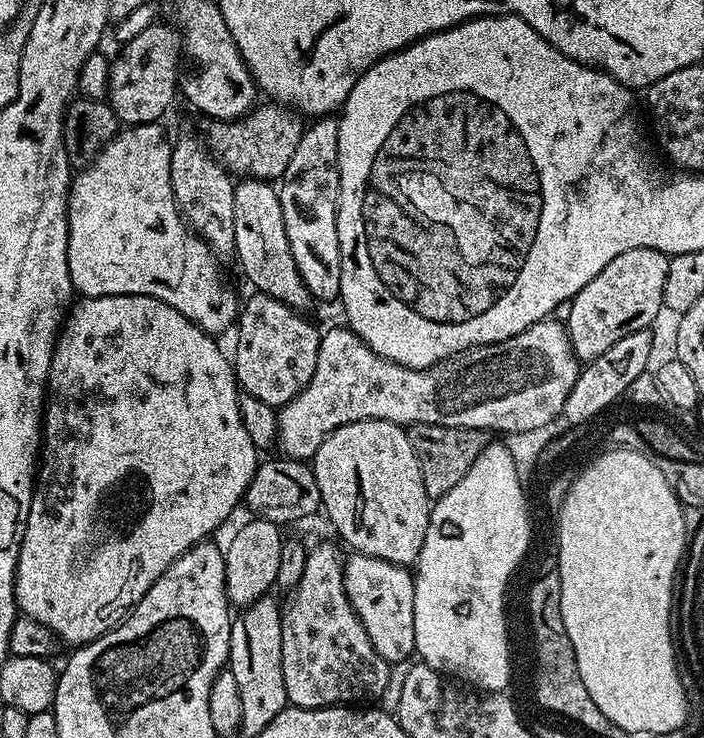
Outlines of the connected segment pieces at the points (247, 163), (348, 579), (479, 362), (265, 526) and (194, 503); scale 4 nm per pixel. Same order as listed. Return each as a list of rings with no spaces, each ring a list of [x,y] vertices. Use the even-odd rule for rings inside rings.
[[[264,102],[238,120],[208,120],[203,143],[219,164],[236,178],[276,182],[290,166],[290,158],[302,138],[305,121],[293,109],[275,102]]]
[[[352,552],[343,561],[345,593],[350,606],[369,636],[373,648],[392,666],[416,651],[414,642],[414,590],[416,582],[407,567],[391,564],[361,552]]]
[[[556,318],[542,320],[522,334],[514,334],[514,338],[467,348],[429,368],[407,368],[390,362],[374,354],[374,350],[370,350],[370,346],[366,346],[366,342],[362,342],[351,328],[332,328],[320,337],[318,366],[310,382],[289,404],[279,409],[276,440],[287,459],[308,462],[331,432],[359,420],[385,420],[401,426],[433,424],[483,428],[504,434],[533,430],[546,426],[561,415],[563,404],[581,369],[581,361],[577,360],[568,341],[567,327],[561,321],[559,324]]]
[[[249,519],[249,524],[244,524],[232,536],[228,548],[223,549],[224,565],[226,566],[226,594],[228,595],[229,605],[243,606],[253,604],[258,598],[269,595],[273,591],[276,579],[278,578],[278,562],[282,558],[282,546],[285,537],[280,536],[281,525],[265,520]]]
[[[90,296],[81,299],[79,302],[71,305],[66,319],[59,329],[56,347],[52,350],[52,361],[48,371],[48,387],[46,389],[46,407],[44,409],[44,419],[42,421],[42,459],[38,464],[38,475],[34,480],[34,491],[32,501],[30,502],[30,514],[24,527],[24,537],[20,543],[20,553],[16,563],[16,607],[21,613],[29,618],[46,626],[56,636],[57,641],[64,640],[71,646],[83,646],[91,640],[97,640],[102,634],[106,634],[111,628],[116,627],[129,612],[132,611],[140,599],[162,578],[162,574],[168,569],[174,561],[182,554],[186,554],[195,544],[207,541],[208,536],[215,528],[220,528],[232,516],[232,511],[241,507],[244,491],[250,486],[250,478],[256,472],[258,463],[258,449],[254,442],[250,440],[250,435],[246,432],[246,426],[243,424],[242,414],[239,413],[238,385],[236,382],[236,370],[231,359],[224,357],[224,352],[215,344],[213,337],[209,333],[203,332],[190,318],[178,314],[174,306],[166,306],[166,302],[155,300],[149,296]]]

